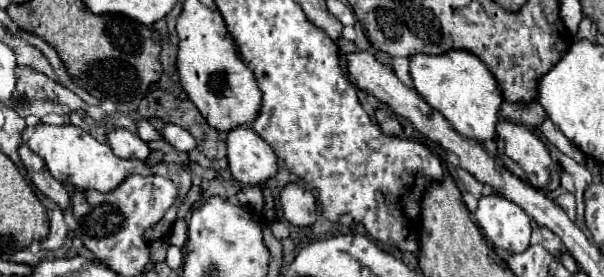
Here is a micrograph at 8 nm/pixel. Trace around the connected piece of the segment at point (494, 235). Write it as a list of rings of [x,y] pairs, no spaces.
[[[490,194],[490,196],[480,196],[478,200],[478,210],[476,210],[476,222],[484,230],[486,238],[494,246],[502,246],[508,252],[524,252],[530,246],[530,216],[514,202],[506,200],[500,194]]]

